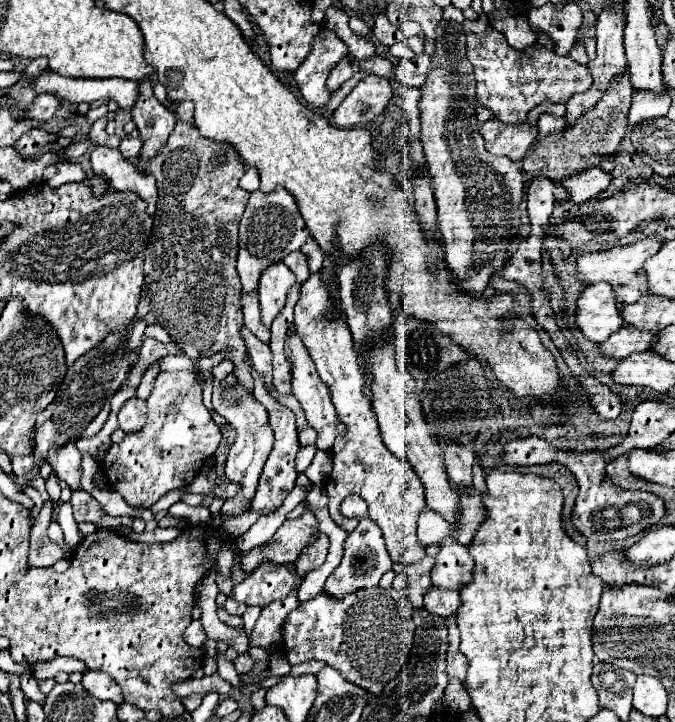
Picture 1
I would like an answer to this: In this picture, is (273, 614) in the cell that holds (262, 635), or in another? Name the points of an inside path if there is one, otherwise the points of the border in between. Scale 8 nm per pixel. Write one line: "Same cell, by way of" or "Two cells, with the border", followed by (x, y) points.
Same cell, by way of (275, 625)

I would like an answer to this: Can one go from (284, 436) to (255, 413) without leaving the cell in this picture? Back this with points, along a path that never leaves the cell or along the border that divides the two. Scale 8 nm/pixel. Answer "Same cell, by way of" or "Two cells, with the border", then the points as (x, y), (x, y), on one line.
Two cells, with the border (251, 508), (263, 468), (274, 446), (274, 432), (269, 426), (268, 412), (254, 395)

